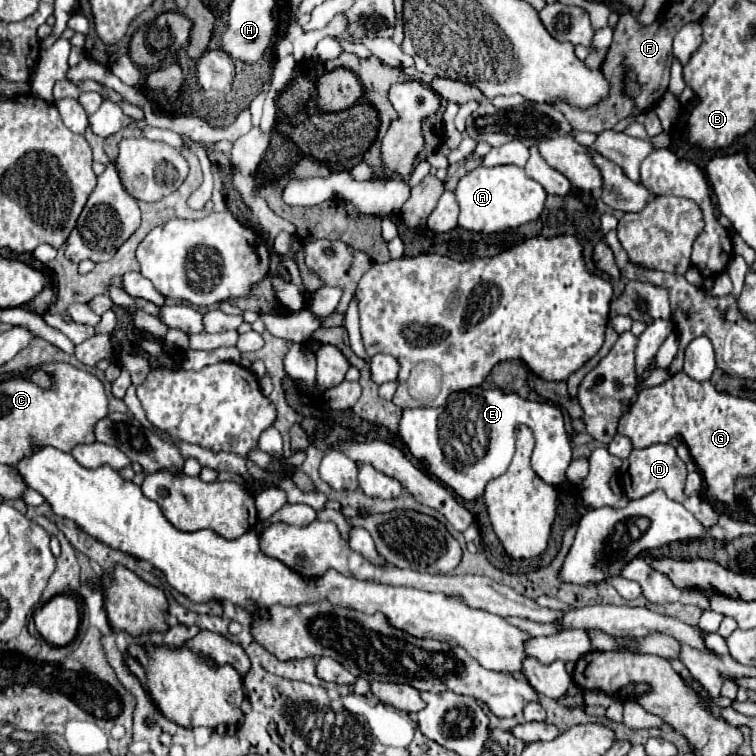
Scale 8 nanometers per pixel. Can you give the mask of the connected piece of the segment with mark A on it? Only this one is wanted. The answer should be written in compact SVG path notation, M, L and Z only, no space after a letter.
M477 166L467 176L463 176L455 190L459 202L459 226L469 232L497 234L505 230L515 230L527 222L541 216L545 204L545 190L535 180L527 178L519 166Z

